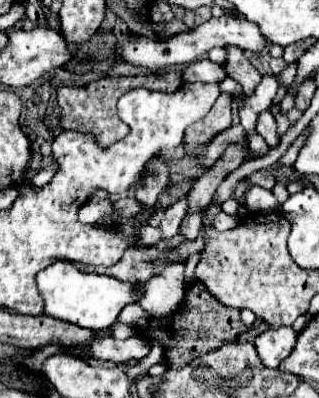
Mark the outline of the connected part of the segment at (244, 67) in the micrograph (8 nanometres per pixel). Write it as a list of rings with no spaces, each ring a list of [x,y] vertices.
[[[227,48],[227,52],[229,52],[229,60],[223,66],[227,76],[239,82],[245,94],[253,94],[255,86],[261,82],[261,74],[257,72],[257,68],[253,68],[253,64],[245,58],[245,54],[239,48]]]

